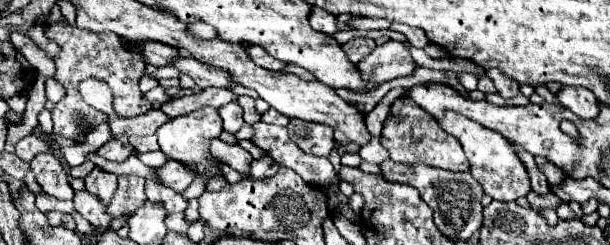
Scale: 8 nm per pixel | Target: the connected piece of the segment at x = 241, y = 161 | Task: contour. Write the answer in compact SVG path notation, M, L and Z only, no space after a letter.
M215 139L209 147L211 155L221 159L223 163L231 165L233 169L241 171L241 173L247 173L249 171L249 163L253 161L253 157L239 145L229 145L229 143L223 143L221 139Z

